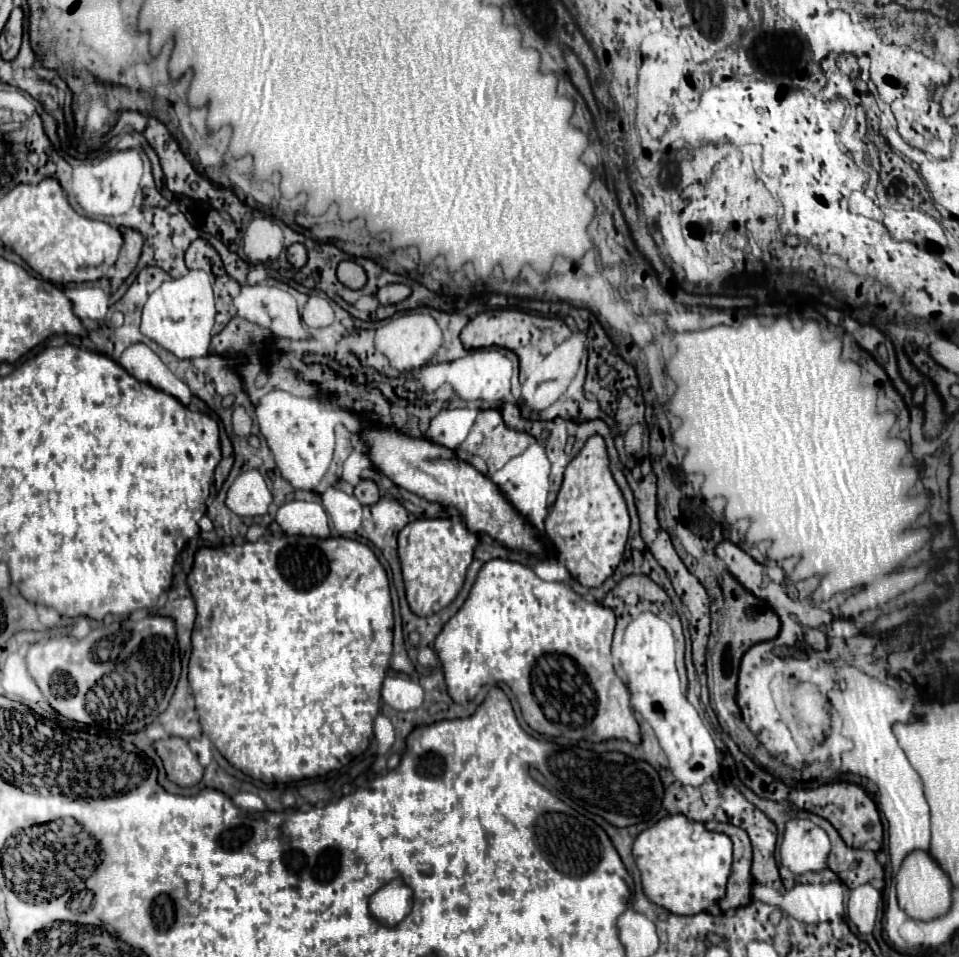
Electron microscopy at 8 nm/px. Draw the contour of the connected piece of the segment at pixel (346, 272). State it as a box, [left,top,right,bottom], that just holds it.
[338,260,366,290]

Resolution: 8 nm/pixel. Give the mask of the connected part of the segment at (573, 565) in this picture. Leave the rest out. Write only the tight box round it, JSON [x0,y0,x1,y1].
[546,434,628,588]

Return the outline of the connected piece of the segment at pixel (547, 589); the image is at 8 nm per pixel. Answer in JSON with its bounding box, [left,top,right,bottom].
[434,560,642,744]

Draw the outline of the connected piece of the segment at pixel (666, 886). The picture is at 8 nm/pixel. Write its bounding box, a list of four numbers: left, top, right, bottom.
[632,816,732,916]

